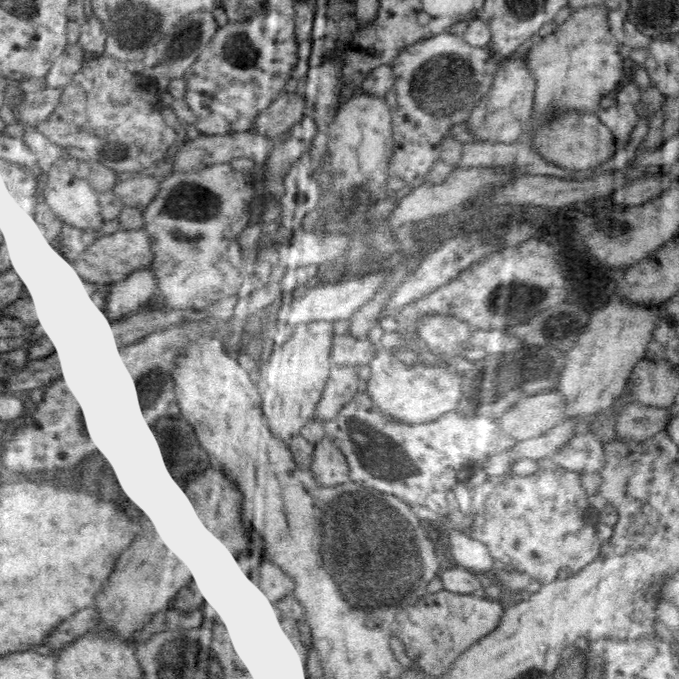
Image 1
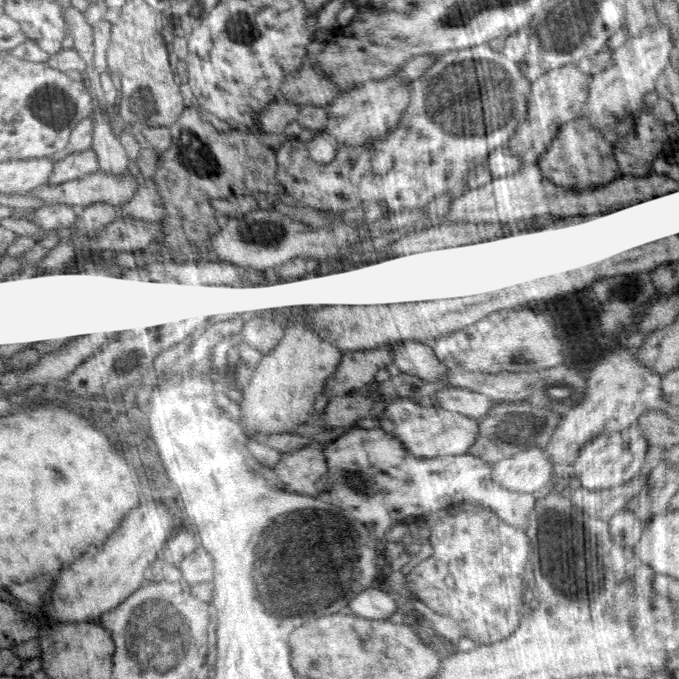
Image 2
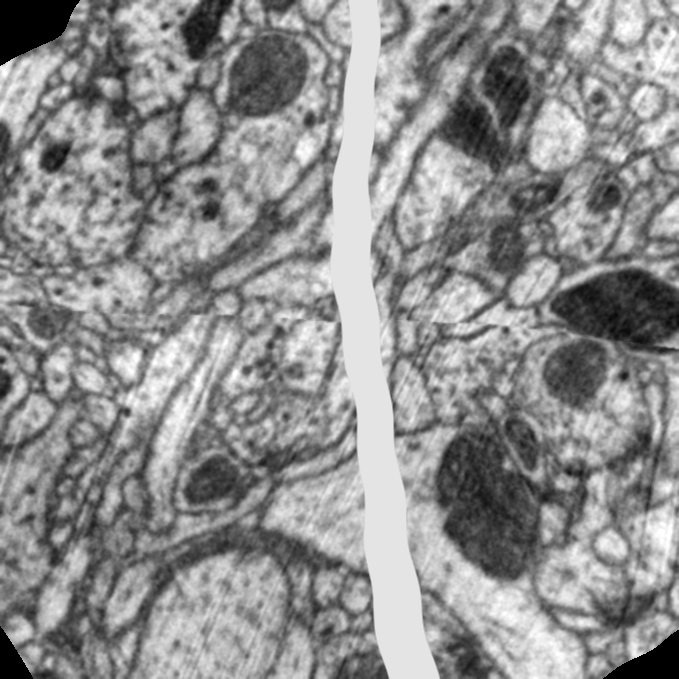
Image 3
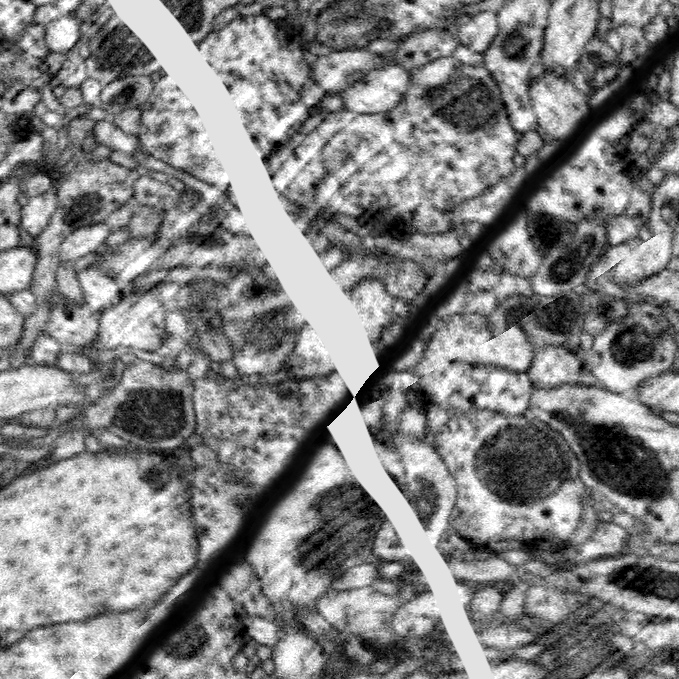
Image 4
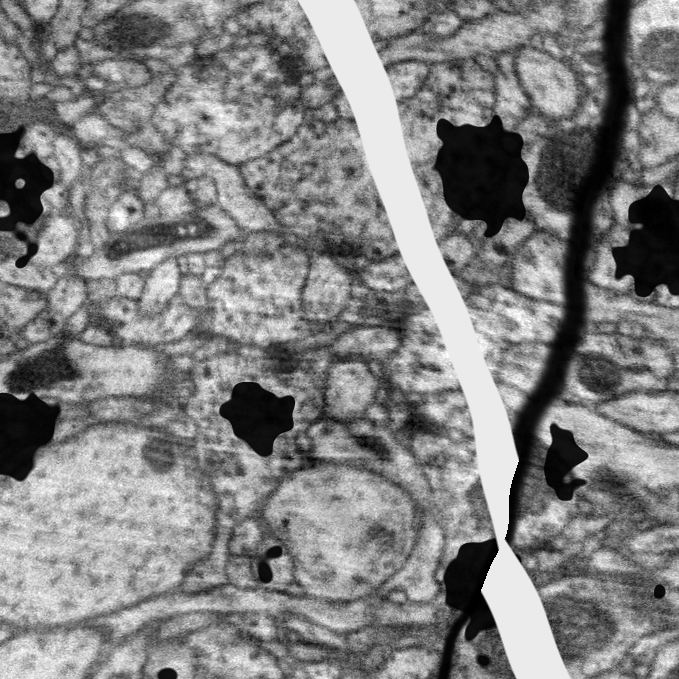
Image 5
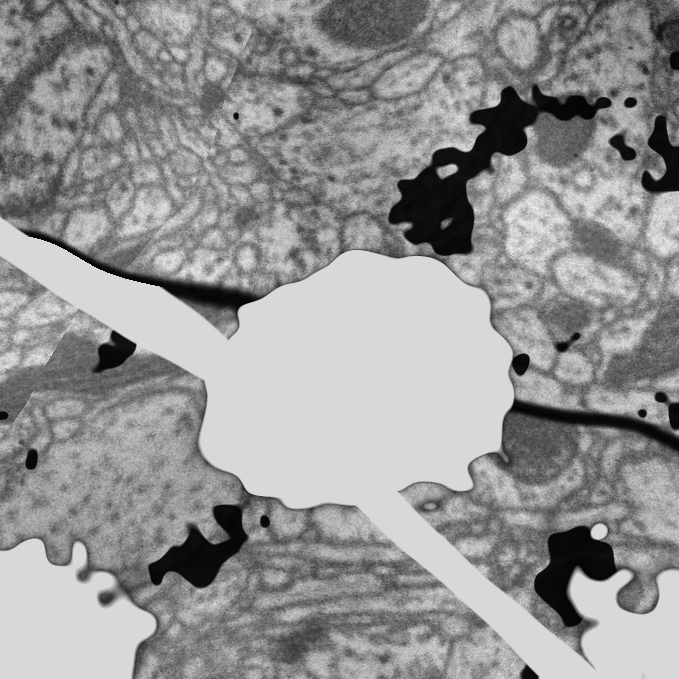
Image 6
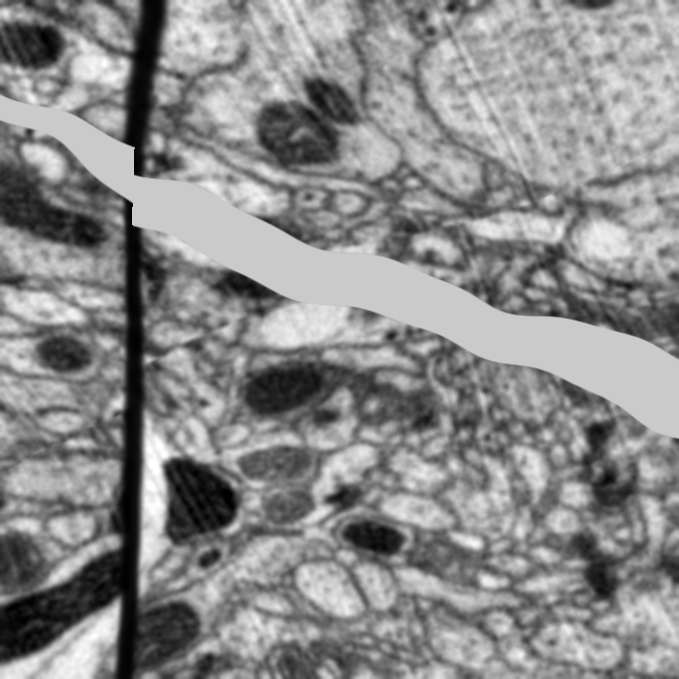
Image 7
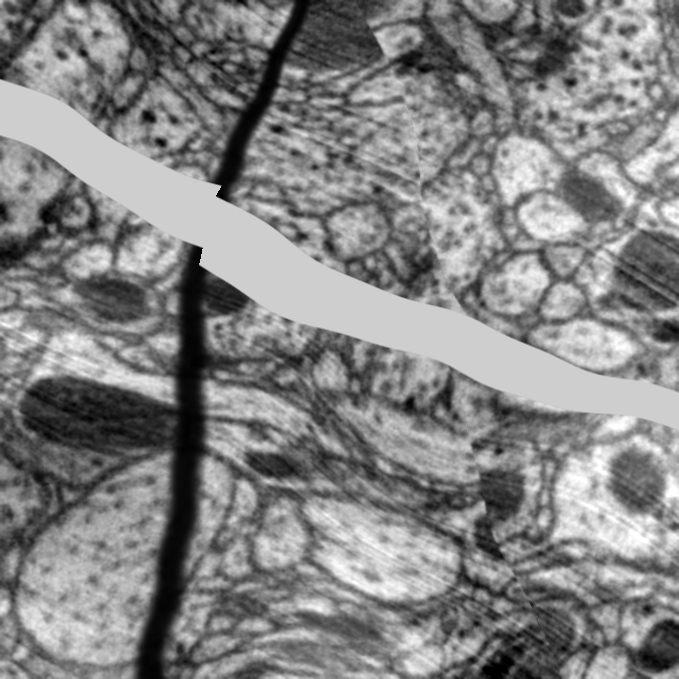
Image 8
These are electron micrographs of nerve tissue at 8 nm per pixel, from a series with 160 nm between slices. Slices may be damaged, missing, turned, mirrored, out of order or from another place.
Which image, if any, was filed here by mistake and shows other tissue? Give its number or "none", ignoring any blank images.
7

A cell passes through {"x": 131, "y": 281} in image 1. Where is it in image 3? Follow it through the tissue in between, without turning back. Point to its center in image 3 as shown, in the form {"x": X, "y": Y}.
{"x": 124, "y": 357}

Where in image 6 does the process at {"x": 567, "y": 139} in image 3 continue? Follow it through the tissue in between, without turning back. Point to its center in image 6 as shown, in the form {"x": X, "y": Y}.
{"x": 669, "y": 234}

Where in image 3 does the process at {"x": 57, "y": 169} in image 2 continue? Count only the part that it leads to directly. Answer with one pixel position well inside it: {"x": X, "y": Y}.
{"x": 57, "y": 380}

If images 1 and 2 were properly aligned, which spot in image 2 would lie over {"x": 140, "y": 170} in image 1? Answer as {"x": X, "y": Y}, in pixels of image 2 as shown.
{"x": 152, "y": 114}

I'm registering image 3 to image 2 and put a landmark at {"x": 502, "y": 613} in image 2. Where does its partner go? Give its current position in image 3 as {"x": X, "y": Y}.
{"x": 635, "y": 409}

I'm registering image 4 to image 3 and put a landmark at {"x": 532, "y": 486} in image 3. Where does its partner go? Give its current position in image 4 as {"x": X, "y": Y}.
{"x": 387, "y": 542}

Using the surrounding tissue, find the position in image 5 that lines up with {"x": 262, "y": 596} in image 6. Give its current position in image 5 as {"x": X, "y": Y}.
{"x": 266, "y": 628}

